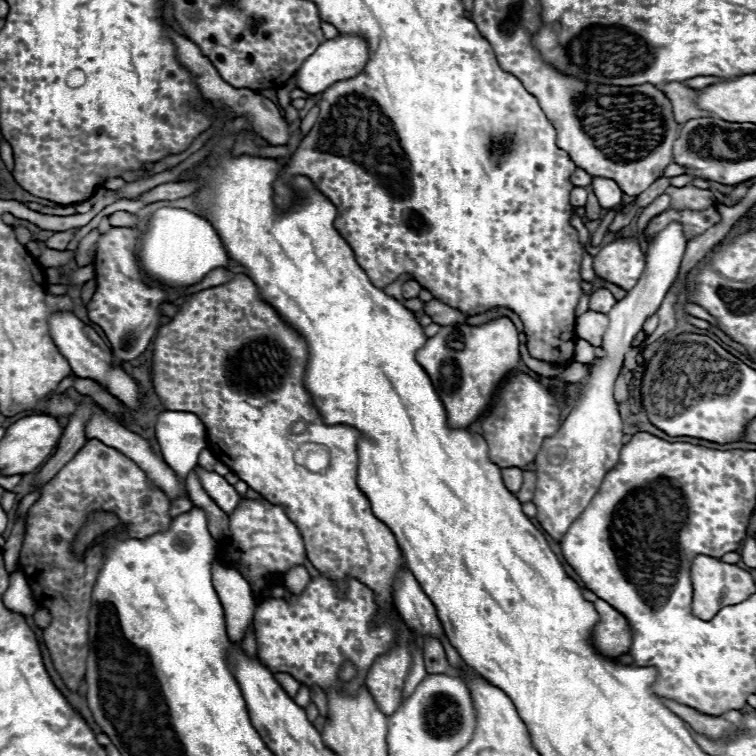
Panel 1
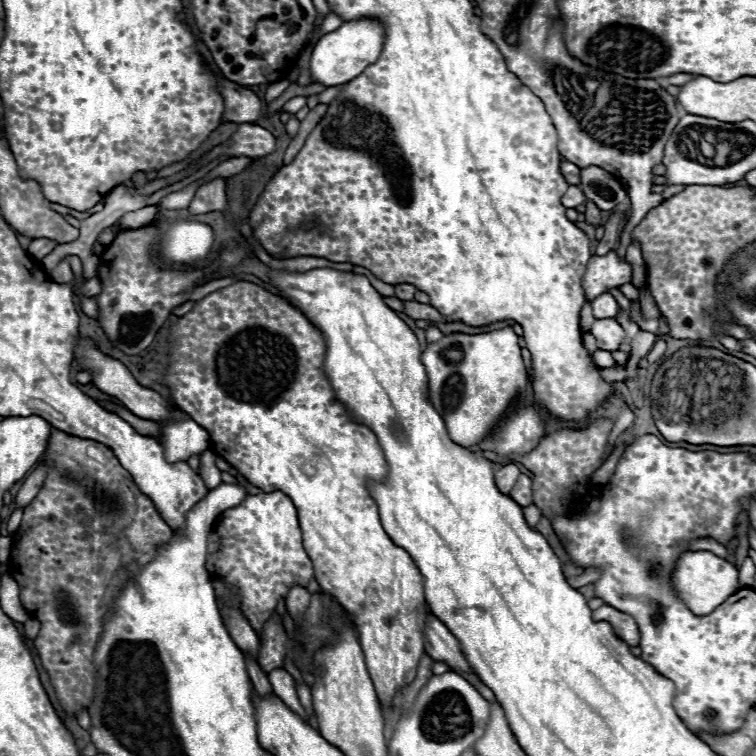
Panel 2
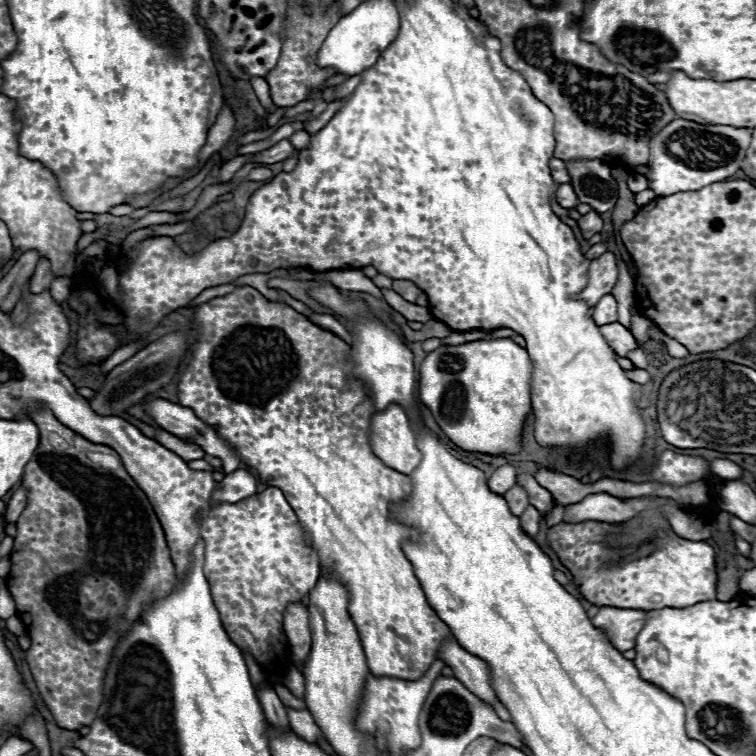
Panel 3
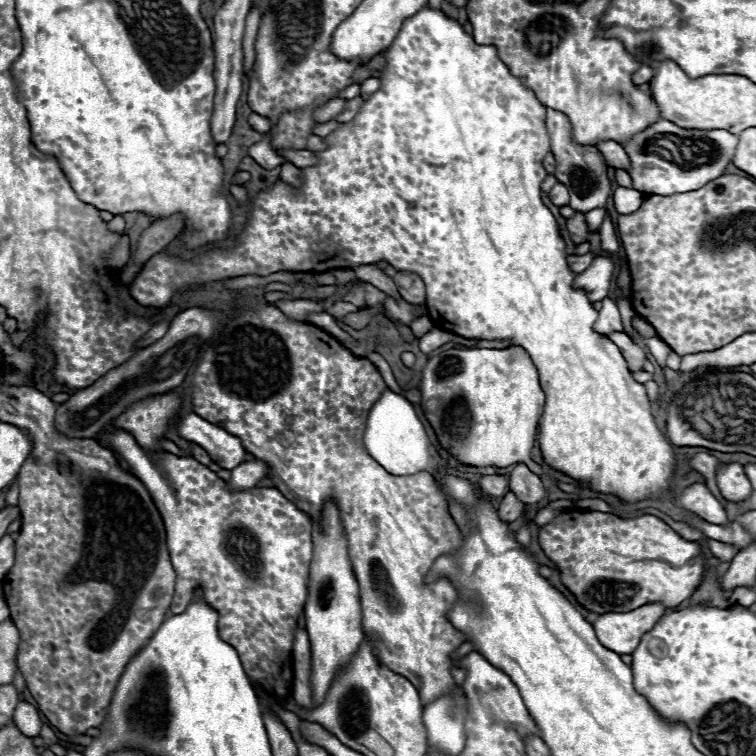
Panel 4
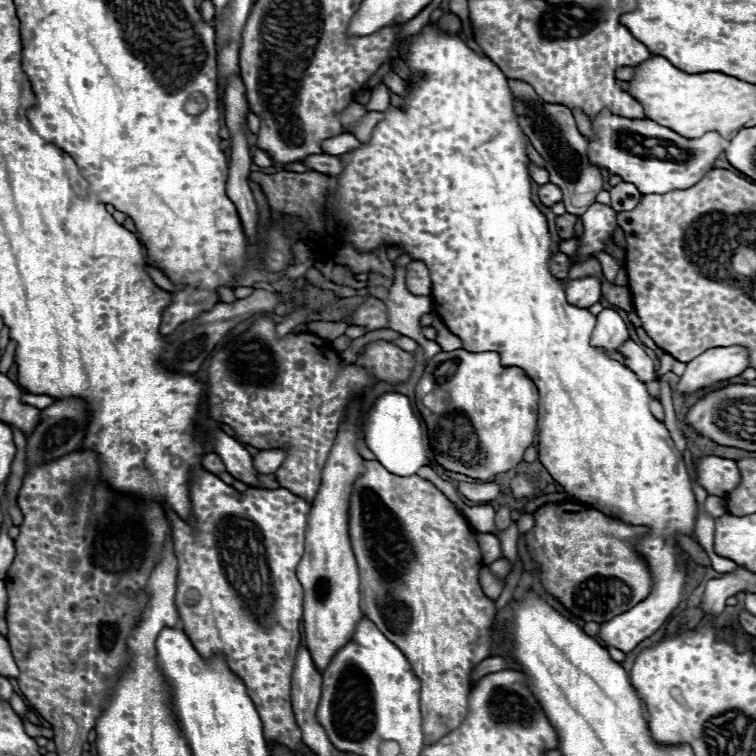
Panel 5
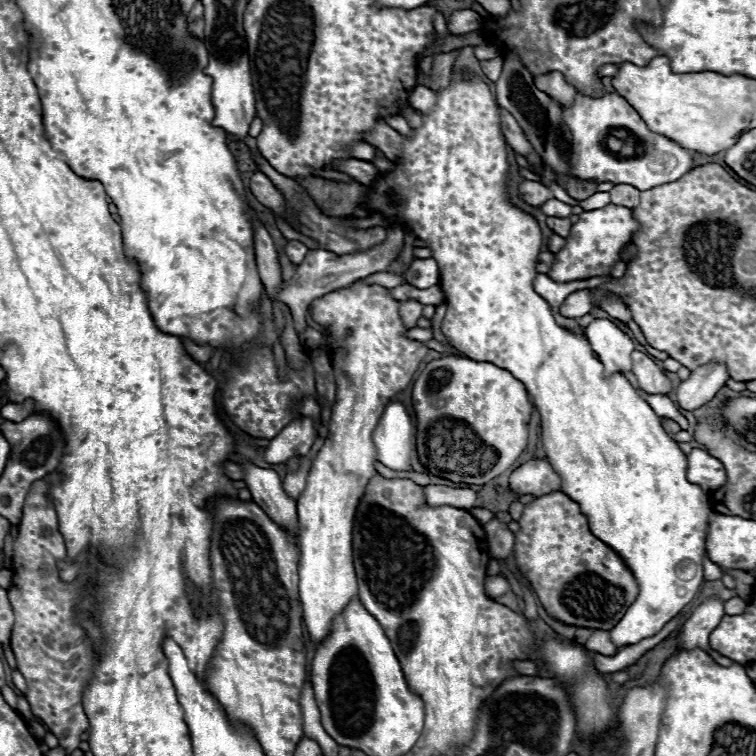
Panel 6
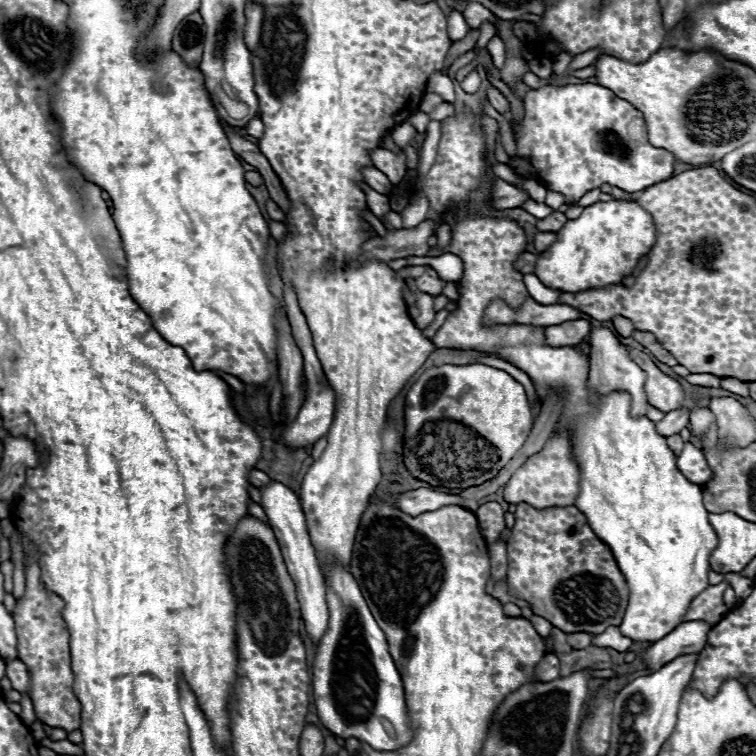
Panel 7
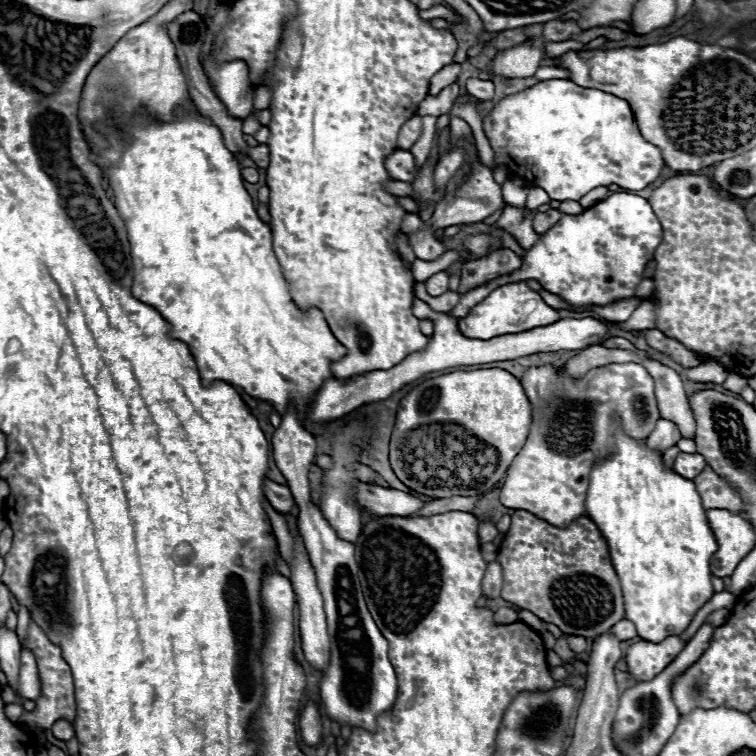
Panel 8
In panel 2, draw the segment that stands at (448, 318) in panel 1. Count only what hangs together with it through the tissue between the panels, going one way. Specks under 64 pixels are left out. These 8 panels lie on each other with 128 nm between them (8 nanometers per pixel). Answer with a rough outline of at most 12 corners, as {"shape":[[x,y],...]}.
{"shape":[[404,302],[406,314],[414,320],[436,324],[448,322],[434,306],[420,302]]}

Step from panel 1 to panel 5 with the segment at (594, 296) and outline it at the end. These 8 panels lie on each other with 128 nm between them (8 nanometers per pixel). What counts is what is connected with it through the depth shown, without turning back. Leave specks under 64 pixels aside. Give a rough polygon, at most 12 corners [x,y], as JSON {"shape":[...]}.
{"shape":[[604,308],[596,316],[592,344],[618,350],[630,338],[616,310]]}

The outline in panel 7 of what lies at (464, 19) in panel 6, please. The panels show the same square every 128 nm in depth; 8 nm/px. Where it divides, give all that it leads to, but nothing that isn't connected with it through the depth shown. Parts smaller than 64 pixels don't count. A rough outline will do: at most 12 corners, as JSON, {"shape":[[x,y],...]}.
{"shape":[[458,10],[448,16],[450,40],[462,40],[472,28]]}

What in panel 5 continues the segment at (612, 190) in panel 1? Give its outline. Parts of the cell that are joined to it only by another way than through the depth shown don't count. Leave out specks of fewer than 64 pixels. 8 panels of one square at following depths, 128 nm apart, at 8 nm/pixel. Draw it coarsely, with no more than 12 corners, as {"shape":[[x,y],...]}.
{"shape":[[508,80],[520,126],[566,212],[582,216],[602,170],[566,106]]}

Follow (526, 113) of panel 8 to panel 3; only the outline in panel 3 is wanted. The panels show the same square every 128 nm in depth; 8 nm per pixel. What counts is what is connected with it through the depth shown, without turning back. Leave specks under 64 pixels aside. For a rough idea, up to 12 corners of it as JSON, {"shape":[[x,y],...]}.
{"shape":[[672,120],[650,142],[656,196],[740,170],[752,128]]}

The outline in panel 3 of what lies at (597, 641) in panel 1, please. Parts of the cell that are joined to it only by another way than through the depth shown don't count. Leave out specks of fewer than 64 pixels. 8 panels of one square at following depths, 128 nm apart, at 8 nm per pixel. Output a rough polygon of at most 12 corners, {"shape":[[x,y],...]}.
{"shape":[[602,606],[592,624],[620,650],[632,650],[642,610]]}

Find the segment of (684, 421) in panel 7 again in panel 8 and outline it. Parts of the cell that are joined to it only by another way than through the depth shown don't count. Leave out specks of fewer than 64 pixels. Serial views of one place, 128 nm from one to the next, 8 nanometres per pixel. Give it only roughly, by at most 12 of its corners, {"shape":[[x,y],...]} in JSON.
{"shape":[[660,418],[648,446],[664,452],[680,440],[674,422]]}

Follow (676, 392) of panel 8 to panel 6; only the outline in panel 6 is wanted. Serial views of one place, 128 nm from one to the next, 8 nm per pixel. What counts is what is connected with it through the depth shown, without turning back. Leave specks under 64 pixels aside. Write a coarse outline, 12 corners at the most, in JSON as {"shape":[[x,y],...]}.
{"shape":[[632,352],[638,386],[650,394],[670,394],[670,380],[644,354]]}

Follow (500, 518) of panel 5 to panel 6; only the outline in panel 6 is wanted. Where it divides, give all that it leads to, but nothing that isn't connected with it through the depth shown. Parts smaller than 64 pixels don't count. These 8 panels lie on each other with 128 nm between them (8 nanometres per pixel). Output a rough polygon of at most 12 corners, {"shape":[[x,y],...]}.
{"shape":[[492,518],[484,530],[492,558],[508,558],[514,534]]}

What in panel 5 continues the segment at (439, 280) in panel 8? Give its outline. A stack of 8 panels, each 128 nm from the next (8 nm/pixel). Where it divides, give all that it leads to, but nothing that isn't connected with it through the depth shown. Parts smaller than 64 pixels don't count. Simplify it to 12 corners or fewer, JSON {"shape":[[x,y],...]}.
{"shape":[[422,262],[406,266],[406,288],[430,296],[430,276]]}

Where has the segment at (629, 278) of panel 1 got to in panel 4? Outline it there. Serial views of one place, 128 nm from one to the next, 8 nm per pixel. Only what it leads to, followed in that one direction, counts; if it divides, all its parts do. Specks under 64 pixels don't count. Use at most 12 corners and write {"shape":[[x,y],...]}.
{"shape":[[596,256],[578,274],[590,302],[608,296],[614,276],[610,256]]}

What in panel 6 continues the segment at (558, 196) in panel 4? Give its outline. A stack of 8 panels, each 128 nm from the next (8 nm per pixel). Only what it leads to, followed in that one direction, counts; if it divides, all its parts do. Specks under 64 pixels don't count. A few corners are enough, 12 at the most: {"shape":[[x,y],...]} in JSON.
{"shape":[[522,182],[522,198],[532,206],[540,206],[554,198],[542,182]]}

